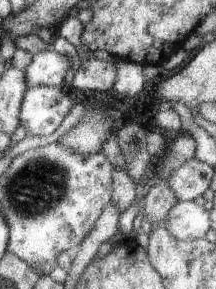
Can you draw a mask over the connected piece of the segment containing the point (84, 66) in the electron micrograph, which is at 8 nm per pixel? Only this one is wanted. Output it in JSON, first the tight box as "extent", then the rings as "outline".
{"extent":[71,57,118,92],"outline":[[[94,57],[81,59],[71,86],[82,92],[108,92],[117,79],[118,69],[110,61],[105,62]]]}

